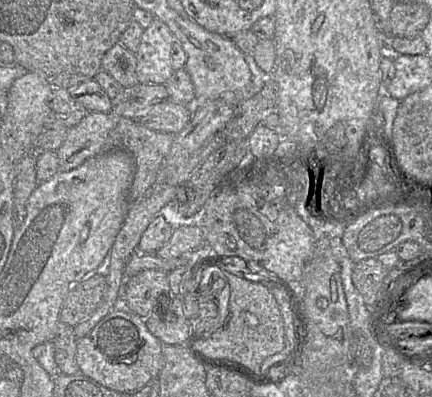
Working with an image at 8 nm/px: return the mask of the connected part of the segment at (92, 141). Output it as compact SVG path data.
M88 112L77 125L68 129L64 142L56 150L56 155L59 159L59 172L70 171L92 157L117 149L125 150L133 156L135 161L135 174L127 194L127 201L130 207L131 204L140 202L155 183L158 172L162 168L164 160L170 151L173 137L174 135L148 129L134 119L121 117L112 112Z

